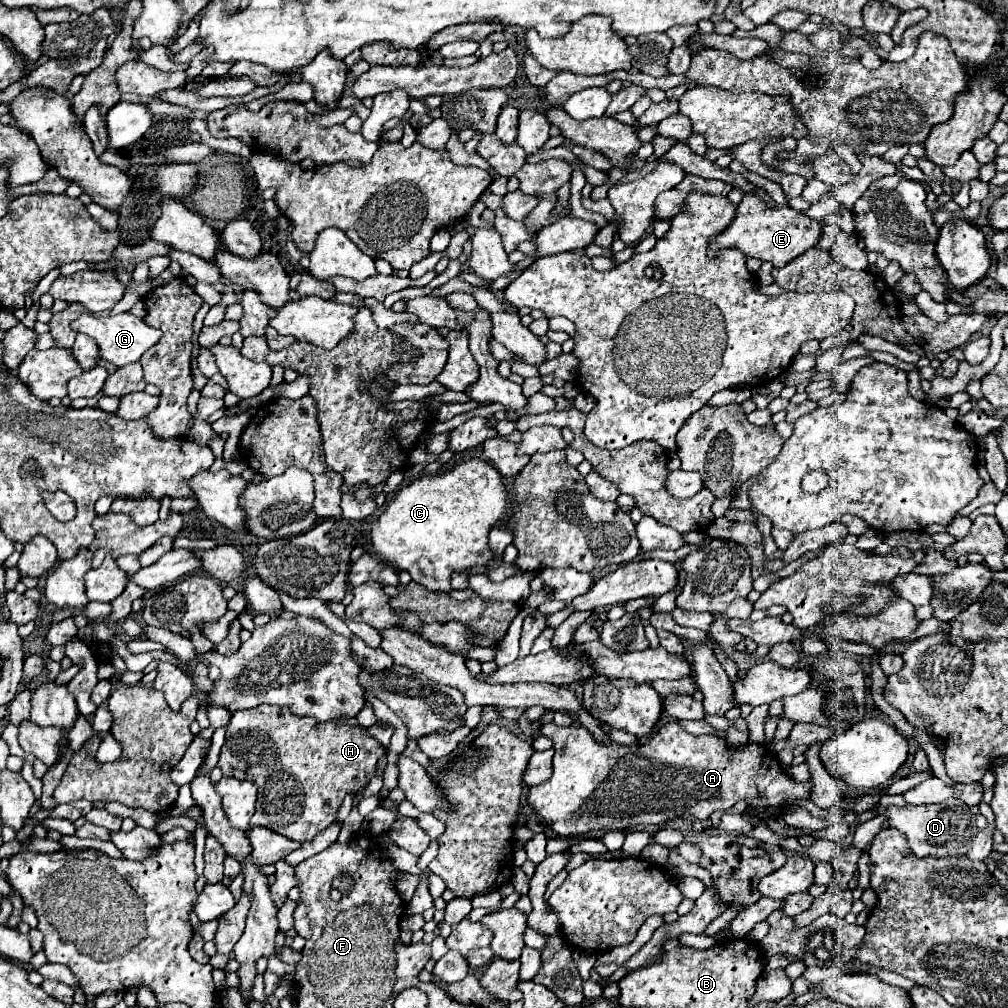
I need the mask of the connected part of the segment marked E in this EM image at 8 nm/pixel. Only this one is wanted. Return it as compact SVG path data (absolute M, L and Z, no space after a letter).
M755 194L743 196L741 204L737 206L735 220L719 234L709 240L707 254L713 258L723 248L737 248L745 256L753 256L765 262L771 262L775 268L783 268L793 258L801 256L805 250L813 248L819 242L821 222L811 220L809 216L793 210L793 208L767 208L761 198Z

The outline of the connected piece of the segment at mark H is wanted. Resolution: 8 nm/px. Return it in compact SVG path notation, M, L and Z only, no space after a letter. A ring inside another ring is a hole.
M257 706L249 710L235 712L227 726L225 744L219 754L217 766L223 776L251 780L259 786L257 812L253 814L251 826L265 826L275 830L291 840L305 842L311 840L317 832L325 830L337 814L343 798L347 794L355 794L365 782L373 776L377 760L385 754L383 746L365 734L361 726L347 726L337 722L317 722L313 718L297 718L289 716L285 708L277 706Z

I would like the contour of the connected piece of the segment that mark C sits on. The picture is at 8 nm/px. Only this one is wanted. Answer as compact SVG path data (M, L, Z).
M465 460L453 466L453 470L433 476L423 476L403 486L397 496L385 506L381 516L373 522L371 544L375 554L395 566L397 570L407 570L413 580L425 586L431 592L451 592L451 574L463 572L475 566L487 568L489 560L495 552L489 546L489 532L513 512L511 498L507 494L505 484L501 482L501 474L489 466L485 460Z

